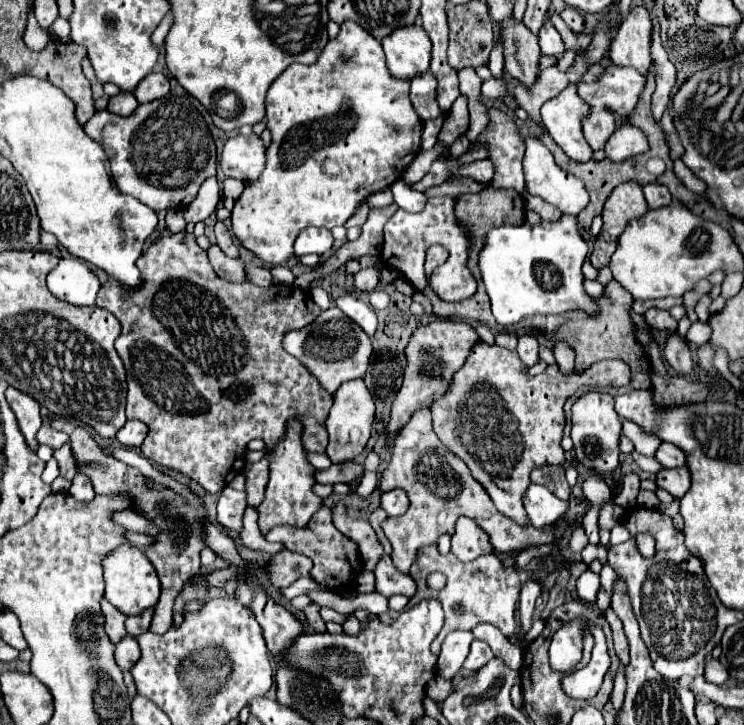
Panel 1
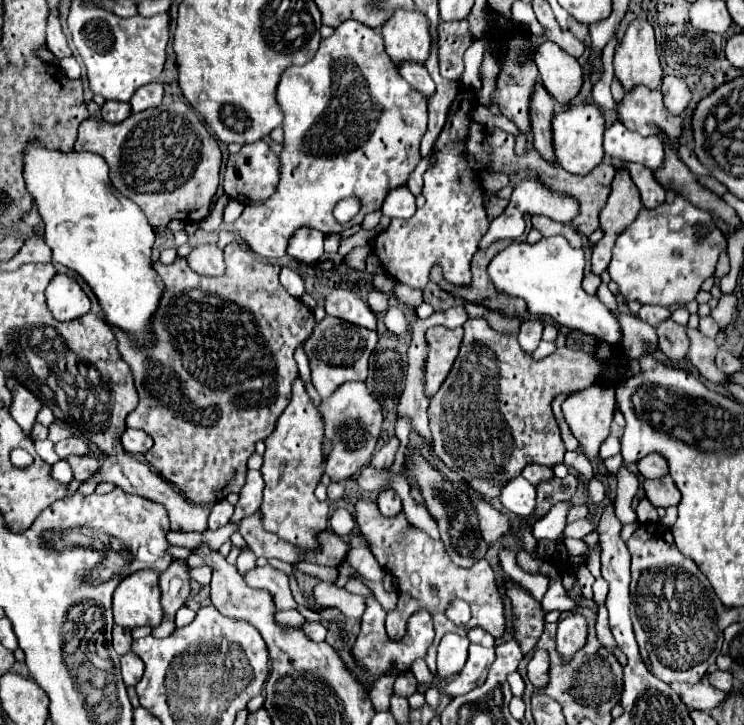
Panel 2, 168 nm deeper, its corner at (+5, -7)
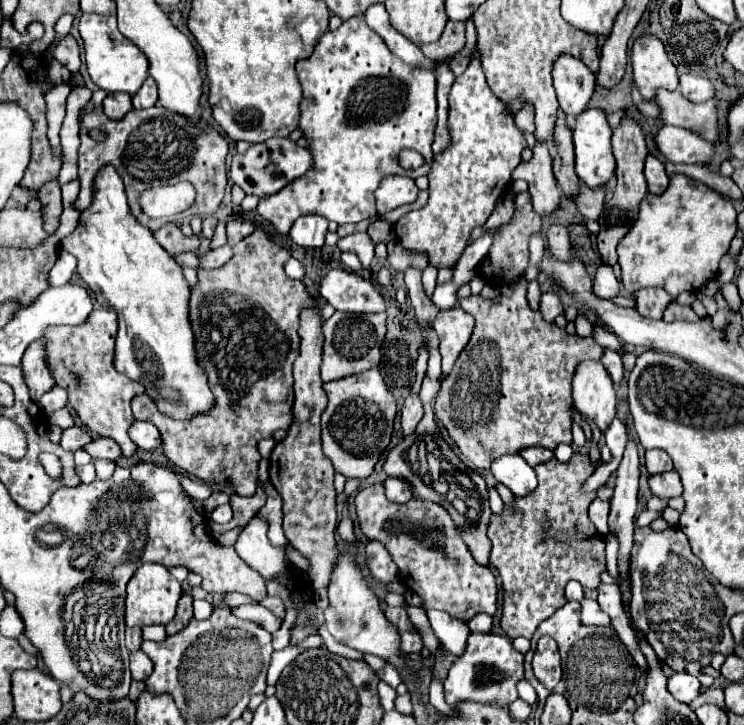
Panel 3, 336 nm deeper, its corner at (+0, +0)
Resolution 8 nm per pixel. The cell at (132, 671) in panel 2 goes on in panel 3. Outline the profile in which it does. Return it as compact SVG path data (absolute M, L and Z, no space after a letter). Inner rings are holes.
M141 650L131 652L131 676L133 680L145 680L153 670L153 662Z

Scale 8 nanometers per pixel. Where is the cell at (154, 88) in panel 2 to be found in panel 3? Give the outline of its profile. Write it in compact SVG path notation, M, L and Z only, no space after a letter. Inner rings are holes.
M147 78L147 82L143 82L139 92L133 96L133 106L141 110L151 108L155 102L157 102L157 84L153 82L153 78Z

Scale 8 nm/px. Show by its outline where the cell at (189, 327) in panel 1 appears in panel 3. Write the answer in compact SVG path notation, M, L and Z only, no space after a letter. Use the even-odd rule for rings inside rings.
M255 230L233 246L233 256L225 266L215 270L205 270L201 266L197 268L199 282L191 286L189 322L195 334L197 362L207 372L209 388L215 396L211 410L195 414L191 420L175 420L161 414L149 396L139 396L131 402L135 420L145 420L159 428L163 438L163 454L177 470L195 476L205 484L219 486L221 490L231 490L239 496L253 496L257 490L257 466L261 460L257 442L261 438L271 438L275 430L287 428L291 422L291 368L299 356L299 316L305 308L315 306L315 298L309 296L303 282L287 278L283 266L289 258L289 250L271 242L263 230Z

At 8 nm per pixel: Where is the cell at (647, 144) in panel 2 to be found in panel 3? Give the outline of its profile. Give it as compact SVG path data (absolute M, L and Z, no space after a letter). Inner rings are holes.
M663 126L653 136L657 152L669 162L683 162L683 164L703 164L711 158L713 146L697 134L677 128L677 126Z

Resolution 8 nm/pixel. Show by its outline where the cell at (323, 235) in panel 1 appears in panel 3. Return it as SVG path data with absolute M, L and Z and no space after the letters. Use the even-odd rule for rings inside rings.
M317 214L301 216L293 224L289 236L291 242L301 248L321 248L325 244L325 234L328 231L328 221Z

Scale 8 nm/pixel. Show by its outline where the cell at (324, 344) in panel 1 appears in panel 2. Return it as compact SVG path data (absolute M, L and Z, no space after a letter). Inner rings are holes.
M326 317L320 321L310 339L304 343L304 351L310 357L312 385L320 397L330 397L346 381L364 381L368 377L368 357L378 343L378 331L352 325L338 317Z

